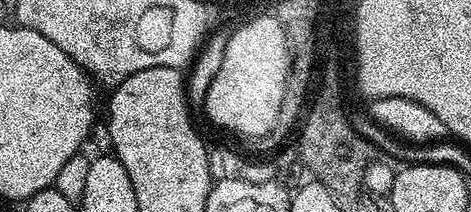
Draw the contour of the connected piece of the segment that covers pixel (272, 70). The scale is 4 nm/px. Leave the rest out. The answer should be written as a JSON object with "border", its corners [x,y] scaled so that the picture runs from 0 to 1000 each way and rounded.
{"border":[[[522,90],[505,113],[512,118],[488,160],[486,193],[478,208],[478,250],[471,255],[469,288],[461,302],[461,344],[454,349],[452,382],[446,387],[444,420],[435,434],[435,528],[465,599],[480,604],[486,632],[495,632],[505,608],[512,608],[514,632],[518,623],[563,623],[563,608],[571,604],[586,542],[590,476],[597,467],[599,377],[605,363],[605,222],[599,208],[597,137],[590,132],[588,113],[580,113],[580,94],[550,94],[539,108],[533,90]]]}

